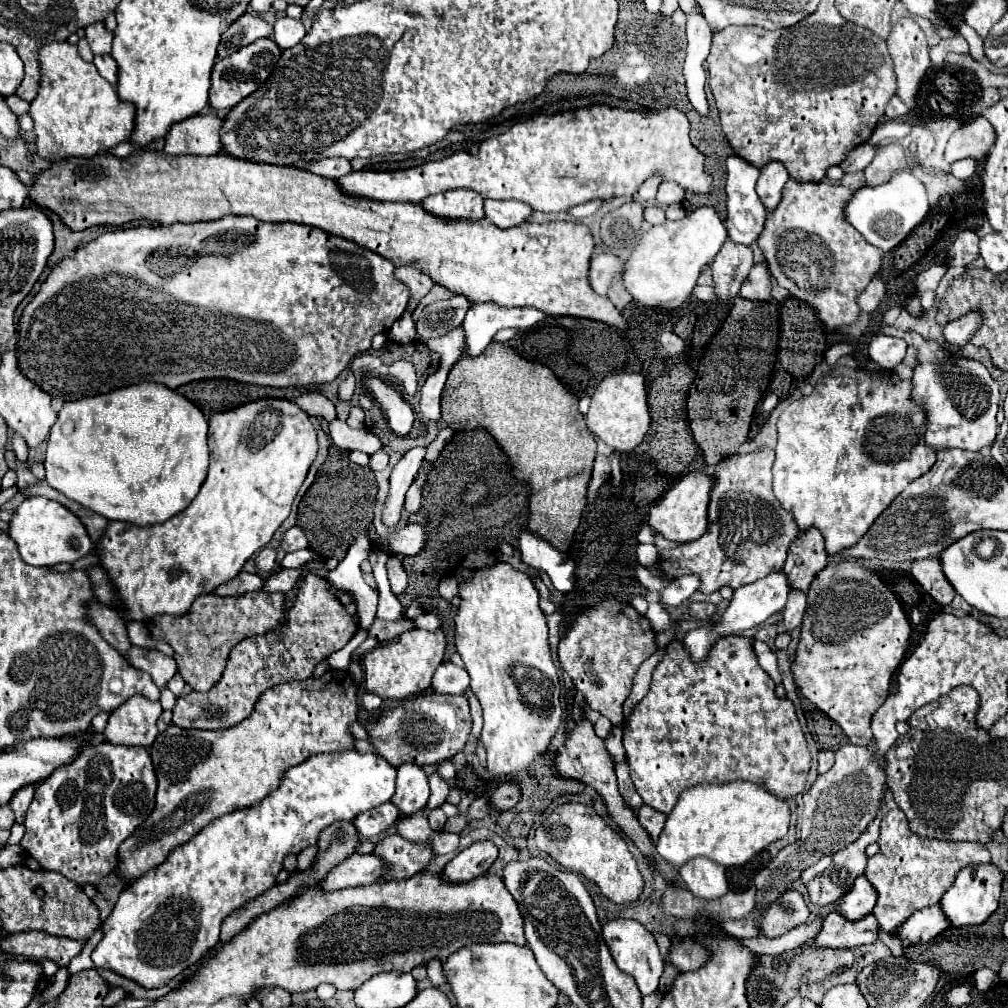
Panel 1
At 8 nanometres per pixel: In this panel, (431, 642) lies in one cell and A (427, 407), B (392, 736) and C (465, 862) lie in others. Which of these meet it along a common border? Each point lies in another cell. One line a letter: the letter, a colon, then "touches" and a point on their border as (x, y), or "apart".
A: apart
B: touches (403, 699)
C: apart

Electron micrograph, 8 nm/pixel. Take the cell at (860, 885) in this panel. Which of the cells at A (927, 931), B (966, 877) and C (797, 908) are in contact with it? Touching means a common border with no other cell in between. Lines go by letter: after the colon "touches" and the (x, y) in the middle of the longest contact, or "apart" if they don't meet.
A: apart
B: apart
C: apart

